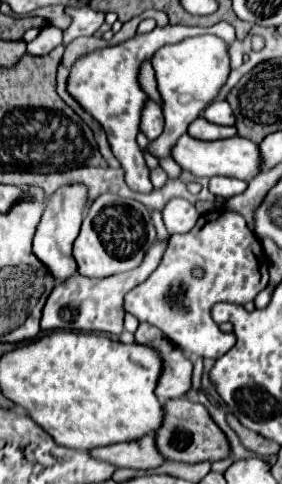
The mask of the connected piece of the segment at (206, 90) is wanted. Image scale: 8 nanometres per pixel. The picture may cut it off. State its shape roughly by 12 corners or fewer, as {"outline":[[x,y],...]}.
{"outline":[[222,39],[152,57],[166,127],[146,151],[170,157],[230,73]]}

